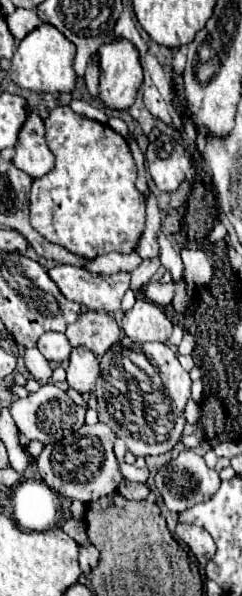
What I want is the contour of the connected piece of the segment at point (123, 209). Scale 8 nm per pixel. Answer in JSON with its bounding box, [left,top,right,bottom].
[31,106,149,260]

